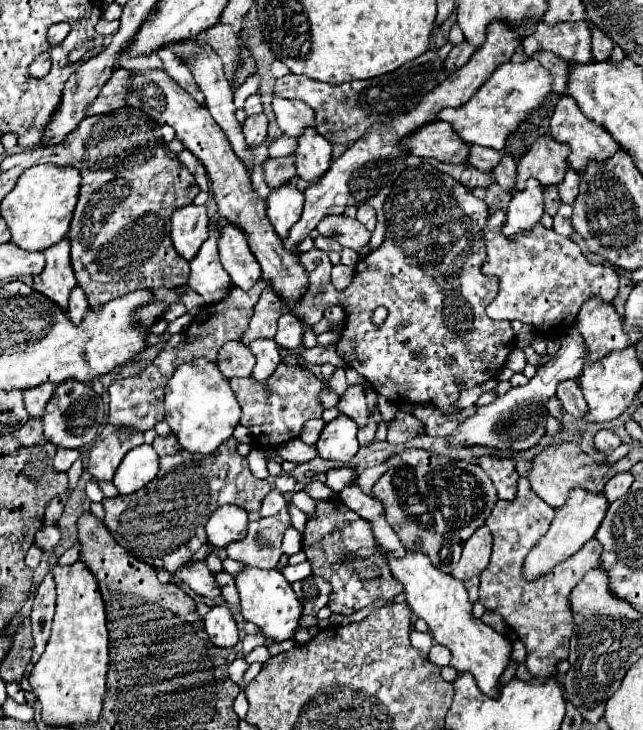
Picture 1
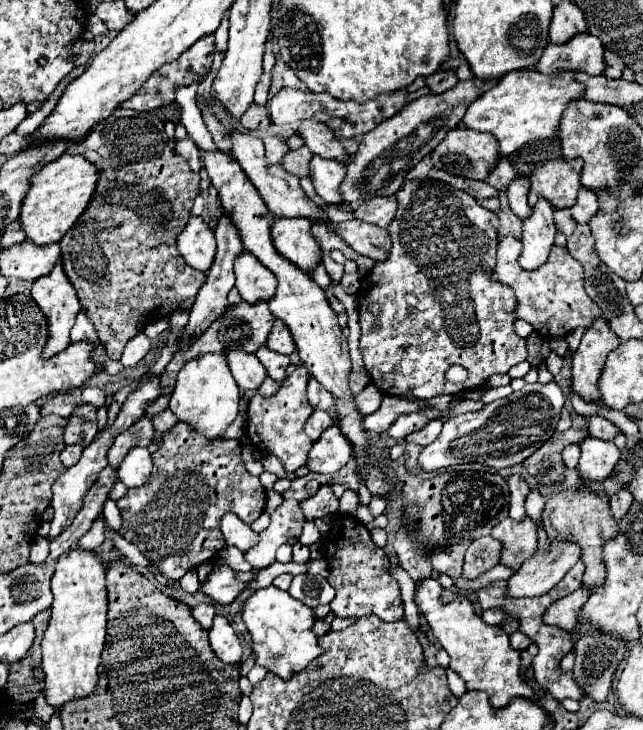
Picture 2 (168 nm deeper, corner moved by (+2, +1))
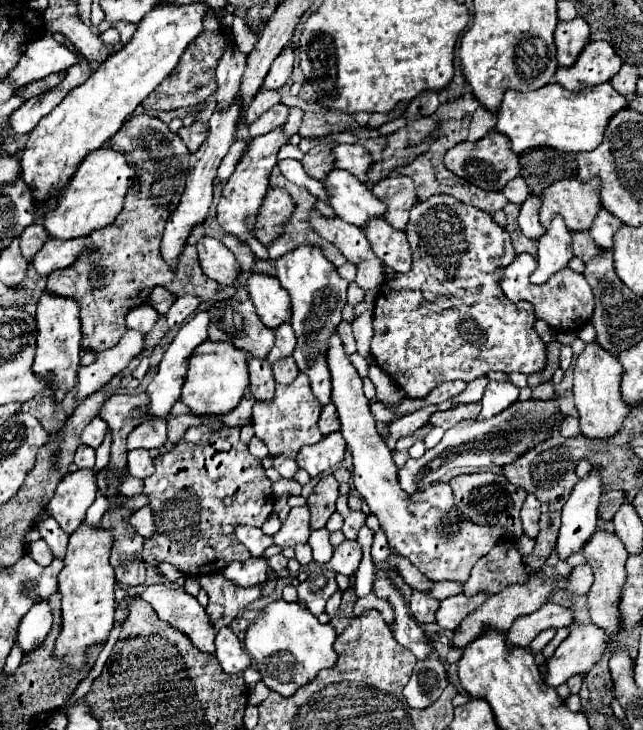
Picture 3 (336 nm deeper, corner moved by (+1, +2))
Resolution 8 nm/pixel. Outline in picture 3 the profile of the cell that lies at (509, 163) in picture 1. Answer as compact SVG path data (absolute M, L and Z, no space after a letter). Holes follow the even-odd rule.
M530 193L526 197L526 201L520 205L520 215L518 215L518 225L522 229L522 233L528 239L540 237L540 233L544 233L544 227L538 221L538 209L540 209L540 197Z

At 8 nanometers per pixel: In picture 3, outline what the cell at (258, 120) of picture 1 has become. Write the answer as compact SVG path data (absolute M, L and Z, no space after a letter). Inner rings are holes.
M260 89L256 93L256 97L252 99L252 103L248 105L246 109L246 115L244 115L244 121L246 125L252 125L262 113L266 113L272 105L280 103L280 93L278 91L266 91L266 89Z

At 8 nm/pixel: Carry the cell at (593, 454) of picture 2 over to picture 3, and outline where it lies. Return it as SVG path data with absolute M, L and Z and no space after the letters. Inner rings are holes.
M592 465L590 473L574 485L570 499L562 509L562 527L556 541L560 559L578 553L580 545L584 545L584 541L588 541L588 537L596 531L600 495L602 495L600 469Z

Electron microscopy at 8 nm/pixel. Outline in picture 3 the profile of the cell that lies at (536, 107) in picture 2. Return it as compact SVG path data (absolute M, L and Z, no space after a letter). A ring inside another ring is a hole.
M558 83L544 85L532 91L514 91L504 93L502 105L496 111L498 133L504 133L510 141L514 153L522 153L534 147L554 147L566 153L592 151L600 145L604 135L604 125L612 113L624 107L624 97L612 89L610 83L582 87L580 91L568 91Z

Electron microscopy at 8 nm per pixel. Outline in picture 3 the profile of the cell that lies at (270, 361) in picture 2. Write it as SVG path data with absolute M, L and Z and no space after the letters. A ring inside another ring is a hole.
M284 357L284 359L276 361L272 365L272 369L274 369L274 379L278 383L282 383L282 385L290 385L296 379L296 375L298 375L298 367L296 367L292 357Z

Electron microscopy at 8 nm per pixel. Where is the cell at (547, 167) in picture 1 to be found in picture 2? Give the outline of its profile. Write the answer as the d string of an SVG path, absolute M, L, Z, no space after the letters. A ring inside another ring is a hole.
M549 160L543 166L537 166L531 174L531 192L529 204L531 208L539 198L545 198L553 204L553 208L571 208L575 204L575 196L581 190L579 170L583 168L581 160Z

